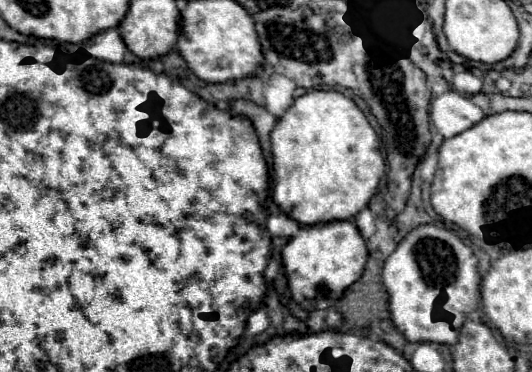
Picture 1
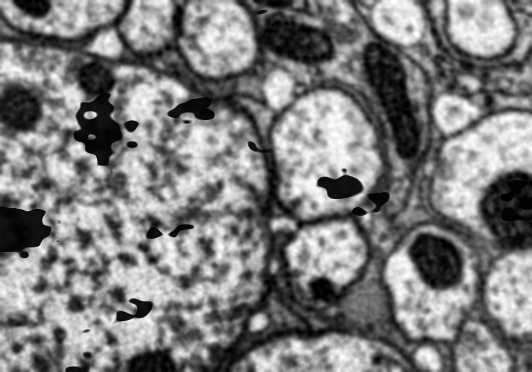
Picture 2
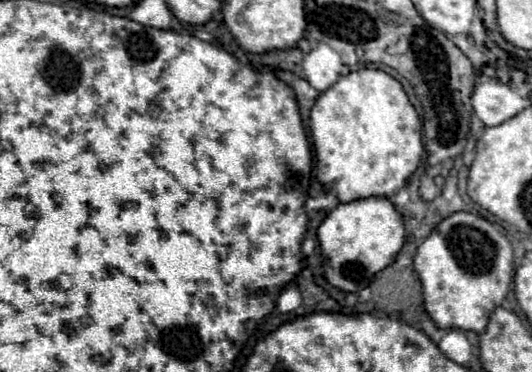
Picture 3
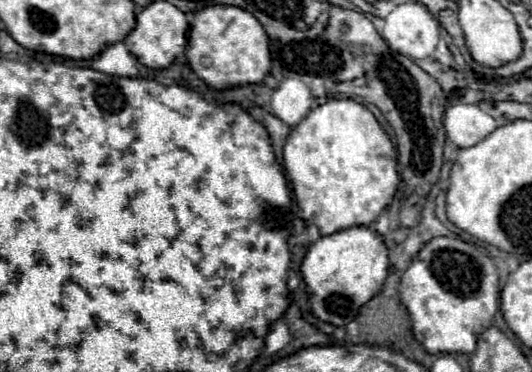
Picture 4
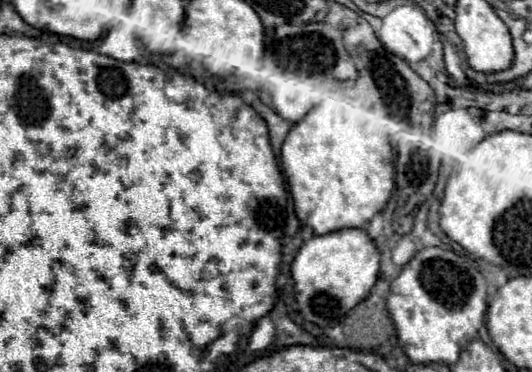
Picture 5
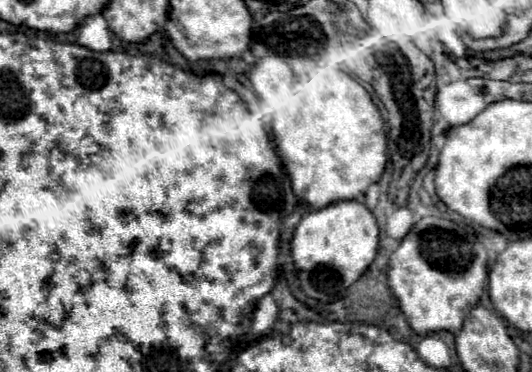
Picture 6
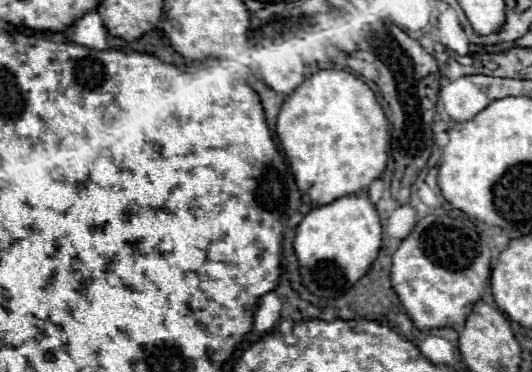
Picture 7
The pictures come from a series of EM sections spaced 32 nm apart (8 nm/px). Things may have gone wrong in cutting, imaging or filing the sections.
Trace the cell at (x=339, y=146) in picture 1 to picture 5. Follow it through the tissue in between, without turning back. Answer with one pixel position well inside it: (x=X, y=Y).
(x=340, y=165)

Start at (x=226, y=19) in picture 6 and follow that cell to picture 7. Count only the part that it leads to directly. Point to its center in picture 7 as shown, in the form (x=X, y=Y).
(x=202, y=19)

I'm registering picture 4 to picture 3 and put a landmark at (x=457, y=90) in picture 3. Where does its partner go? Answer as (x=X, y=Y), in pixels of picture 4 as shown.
(x=428, y=117)

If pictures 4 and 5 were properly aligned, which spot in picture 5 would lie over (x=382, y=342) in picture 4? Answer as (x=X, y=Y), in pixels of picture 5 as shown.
(x=366, y=349)

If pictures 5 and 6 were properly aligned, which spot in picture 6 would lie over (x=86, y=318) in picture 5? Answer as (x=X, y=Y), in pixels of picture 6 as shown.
(x=88, y=308)

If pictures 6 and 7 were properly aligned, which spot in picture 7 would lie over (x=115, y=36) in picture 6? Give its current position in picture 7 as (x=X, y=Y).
(x=113, y=37)

